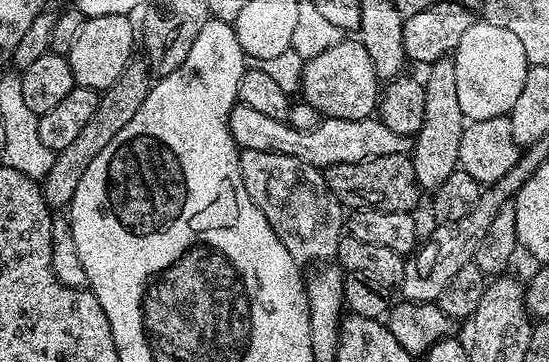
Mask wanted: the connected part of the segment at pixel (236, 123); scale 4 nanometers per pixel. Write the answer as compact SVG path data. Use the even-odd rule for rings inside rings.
M241 101L235 103L230 111L230 132L235 145L242 151L260 149L260 153L284 153L288 157L300 157L300 161L319 169L372 157L401 155L409 152L412 147L407 136L392 133L392 129L388 129L388 125L381 123L377 117L356 121L323 118L316 129L301 131L285 119L268 117Z

